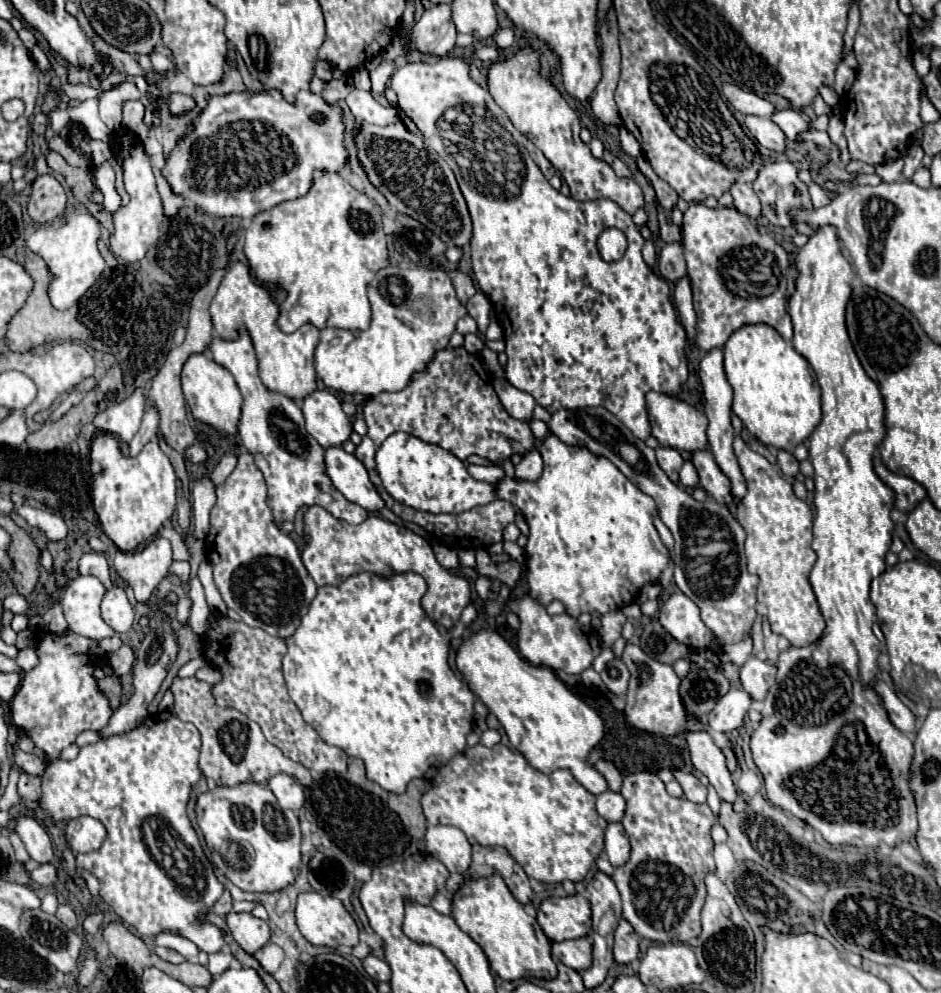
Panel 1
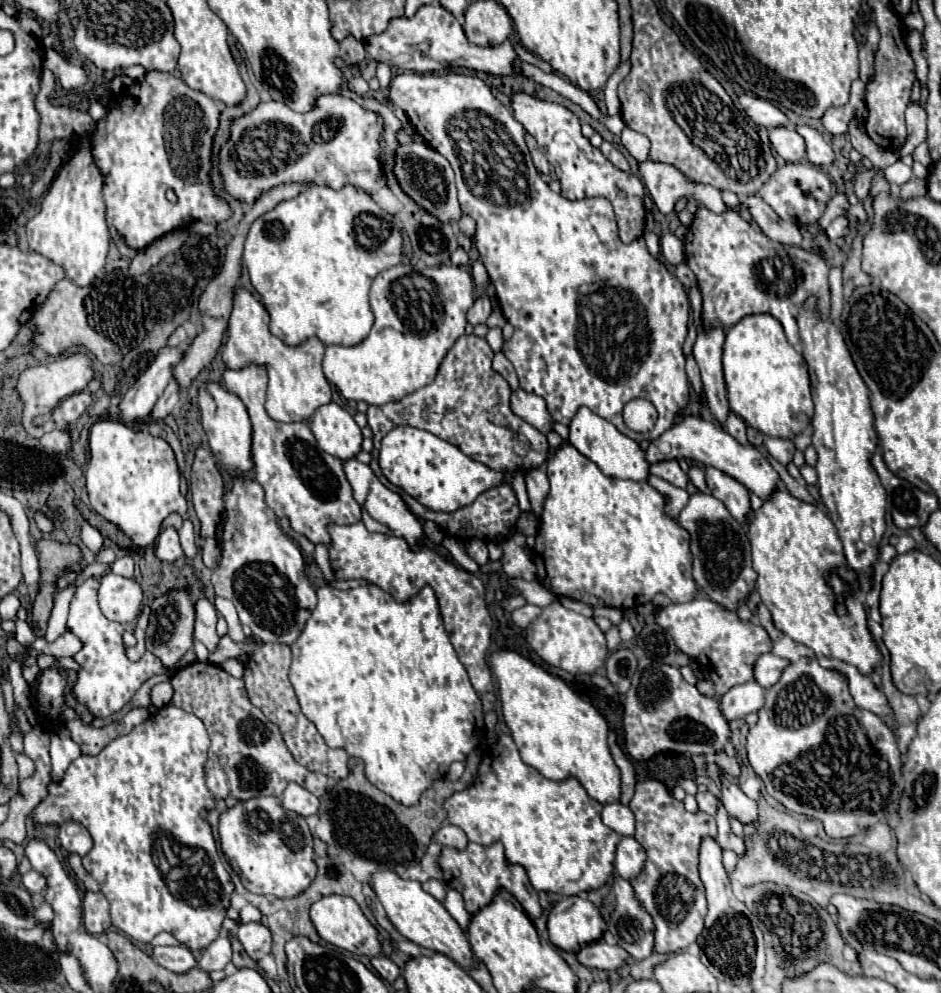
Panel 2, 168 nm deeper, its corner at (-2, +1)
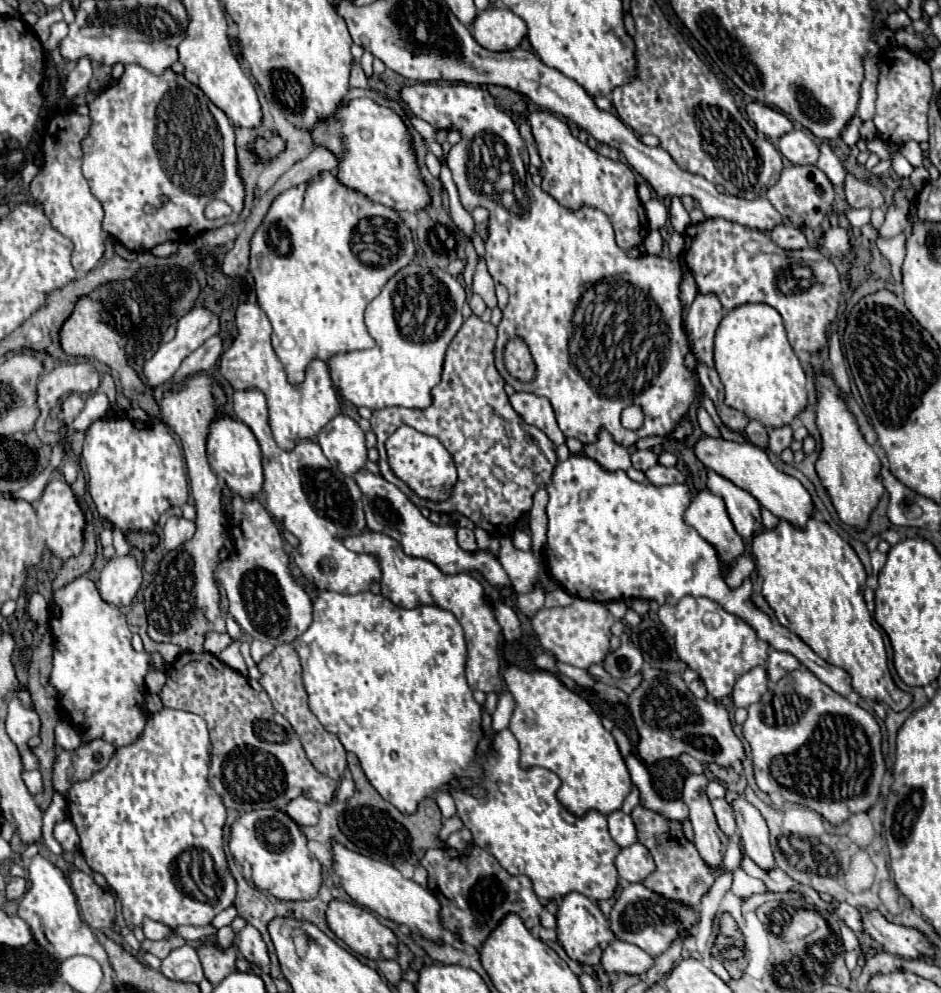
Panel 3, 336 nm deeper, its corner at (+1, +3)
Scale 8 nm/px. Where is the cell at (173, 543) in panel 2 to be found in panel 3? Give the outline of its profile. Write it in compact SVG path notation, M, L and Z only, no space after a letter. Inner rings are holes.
M170 517L162 529L162 543L166 549L178 549L186 541L192 539L196 531L196 525L192 521L186 521L184 517Z

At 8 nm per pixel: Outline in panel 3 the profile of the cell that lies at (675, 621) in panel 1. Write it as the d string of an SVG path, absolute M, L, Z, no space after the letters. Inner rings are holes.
M688 595L680 599L678 605L660 605L658 619L674 637L678 657L700 675L702 683L708 689L708 695L712 695L714 699L730 695L732 685L738 677L754 667L766 665L768 643L762 641L744 619L728 613L720 603L712 599ZM712 613L714 617L718 617L718 621L712 621Z

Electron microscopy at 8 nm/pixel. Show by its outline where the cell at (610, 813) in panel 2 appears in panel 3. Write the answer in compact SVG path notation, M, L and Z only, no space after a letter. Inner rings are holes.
M614 811L608 815L608 829L612 839L620 845L620 847L628 847L632 843L636 843L636 827L630 815L622 813L622 811Z

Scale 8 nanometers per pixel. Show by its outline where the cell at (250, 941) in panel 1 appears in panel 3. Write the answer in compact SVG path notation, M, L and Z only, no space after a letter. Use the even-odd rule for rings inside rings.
M246 925L238 933L238 949L250 963L256 963L256 965L268 965L270 963L266 943L262 941L260 931L252 925Z

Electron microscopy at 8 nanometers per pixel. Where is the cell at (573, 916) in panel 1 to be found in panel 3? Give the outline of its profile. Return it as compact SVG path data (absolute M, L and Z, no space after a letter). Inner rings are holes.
M568 893L560 901L558 913L556 913L556 933L558 933L558 943L564 947L568 957L578 963L588 963L588 965L600 963L600 953L604 945L608 945L614 937L598 905L590 901L588 897L584 897L582 893Z

